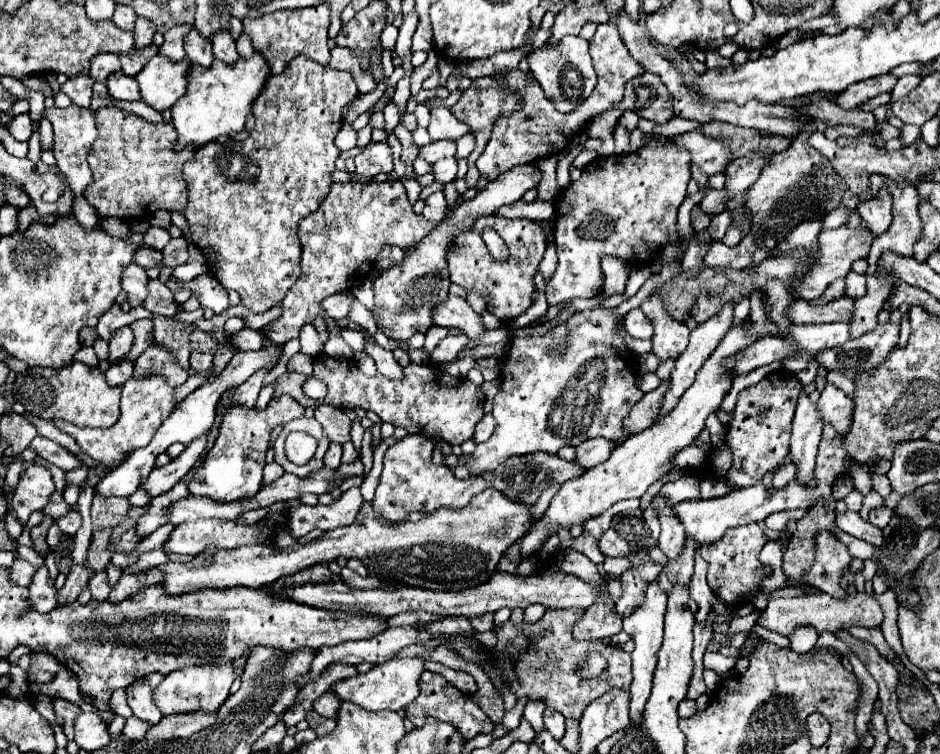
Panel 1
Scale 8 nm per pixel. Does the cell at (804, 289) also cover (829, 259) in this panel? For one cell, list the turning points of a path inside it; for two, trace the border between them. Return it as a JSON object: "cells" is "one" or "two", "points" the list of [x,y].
{"cells":"one","points":[[827,269]]}

